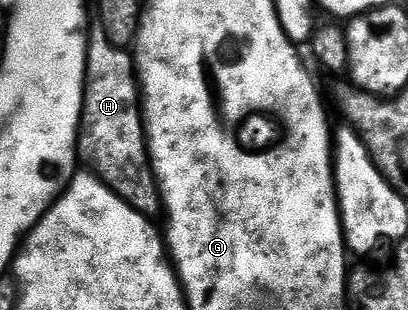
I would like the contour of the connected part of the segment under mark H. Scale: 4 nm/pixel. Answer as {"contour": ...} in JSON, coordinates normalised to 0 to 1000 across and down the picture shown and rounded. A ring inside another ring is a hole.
{"contour":[[[248,87],[221,97],[213,139],[213,258],[203,281],[203,368],[194,387],[189,506],[196,523],[213,519],[211,542],[257,587],[299,648],[316,655],[316,668],[333,674],[346,697],[363,706],[380,706],[387,687],[392,697],[395,626],[360,490],[360,435],[350,400],[331,190],[311,158],[289,158],[284,145],[267,139]]]}

